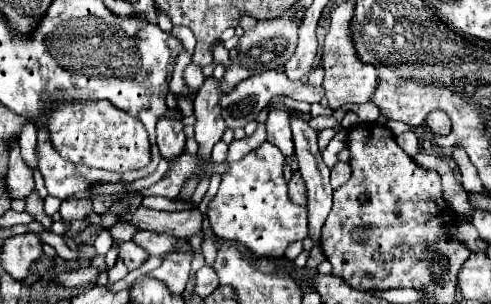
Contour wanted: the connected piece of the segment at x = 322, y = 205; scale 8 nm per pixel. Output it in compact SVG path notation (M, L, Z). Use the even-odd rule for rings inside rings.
M289 109L289 117L291 117L291 131L293 131L293 143L295 143L295 157L299 163L299 173L303 175L305 183L307 183L307 209L309 209L309 237L317 243L319 235L321 235L321 227L331 211L331 185L329 185L329 167L323 163L321 159L321 149L317 147L317 131L309 127L309 123L301 117L297 117L295 109Z

